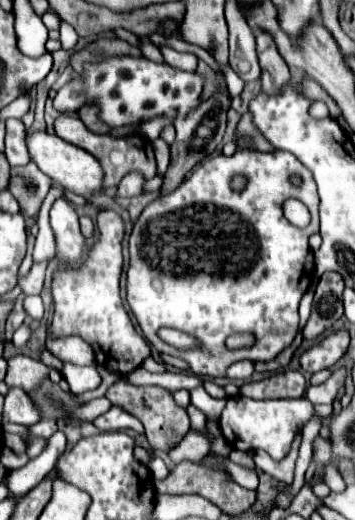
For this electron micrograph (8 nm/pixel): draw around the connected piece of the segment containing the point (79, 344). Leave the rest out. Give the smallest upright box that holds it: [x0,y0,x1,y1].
[47,335,95,365]

